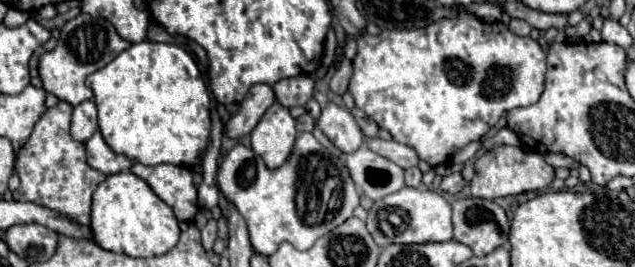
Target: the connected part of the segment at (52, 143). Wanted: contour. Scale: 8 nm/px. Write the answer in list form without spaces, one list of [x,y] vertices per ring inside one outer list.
[[[60,101],[56,107],[48,109],[42,119],[36,123],[36,129],[30,135],[30,141],[20,149],[16,157],[16,173],[20,177],[20,199],[48,207],[62,217],[68,217],[72,223],[88,227],[90,225],[90,203],[92,193],[106,179],[104,173],[92,169],[86,163],[84,143],[78,143],[70,137],[70,117],[72,105]]]

